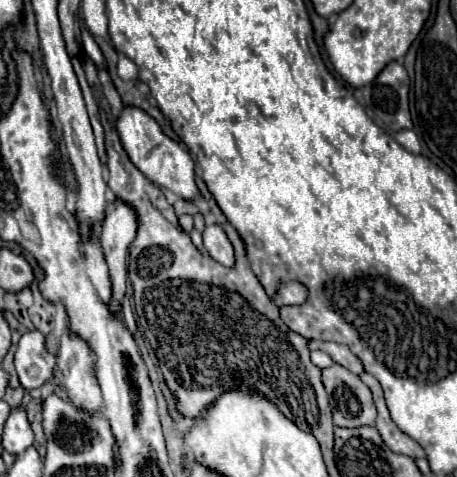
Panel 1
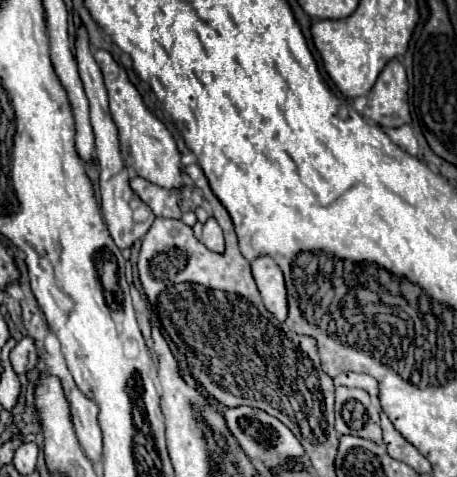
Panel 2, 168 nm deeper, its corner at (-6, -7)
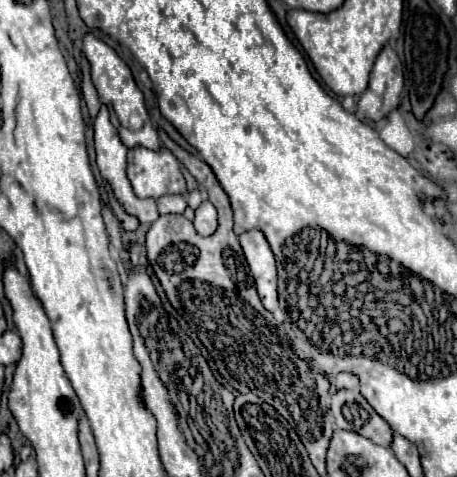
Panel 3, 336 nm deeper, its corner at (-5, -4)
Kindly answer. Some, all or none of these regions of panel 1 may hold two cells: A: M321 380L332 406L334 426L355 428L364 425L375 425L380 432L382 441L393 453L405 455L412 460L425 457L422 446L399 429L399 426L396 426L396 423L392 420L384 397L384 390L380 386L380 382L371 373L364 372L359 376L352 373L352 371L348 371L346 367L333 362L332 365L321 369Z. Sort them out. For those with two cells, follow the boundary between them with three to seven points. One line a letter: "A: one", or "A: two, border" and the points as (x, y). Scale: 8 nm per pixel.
A: two, border (360, 376), (359, 378), (369, 389), (372, 396), (376, 409), (375, 424)

